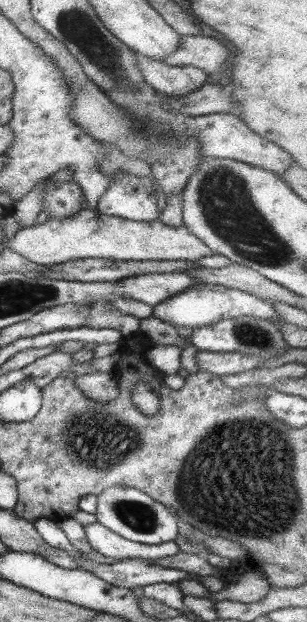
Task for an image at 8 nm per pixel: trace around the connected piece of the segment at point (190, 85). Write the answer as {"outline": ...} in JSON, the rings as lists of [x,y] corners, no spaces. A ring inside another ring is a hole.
{"outline":[[[133,51],[134,63],[143,80],[159,94],[180,97],[210,82],[209,77],[194,66],[173,66]]]}

